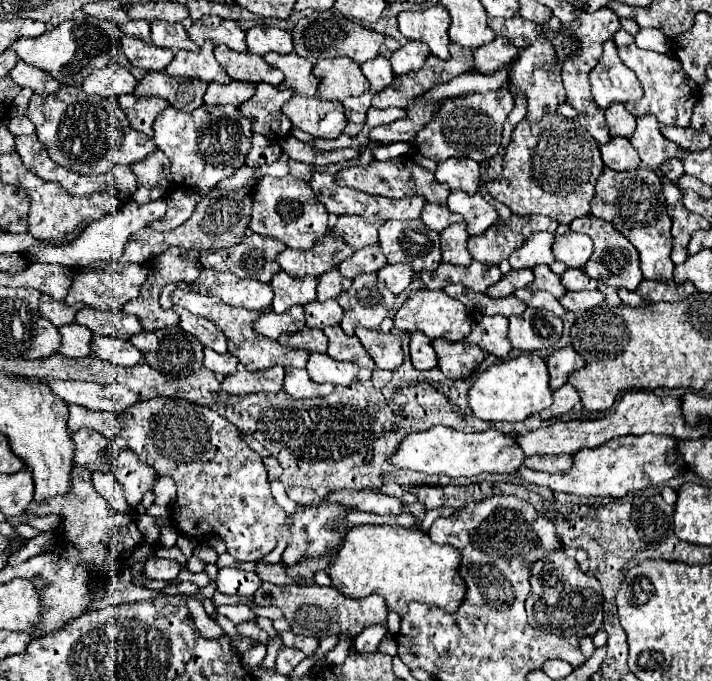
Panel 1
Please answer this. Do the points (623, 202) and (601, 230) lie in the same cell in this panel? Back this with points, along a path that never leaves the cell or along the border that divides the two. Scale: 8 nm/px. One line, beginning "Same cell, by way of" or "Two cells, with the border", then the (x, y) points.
Two cells, with the border (591, 213), (598, 218), (611, 222), (614, 228), (628, 238), (636, 247), (636, 250), (639, 252), (639, 265), (643, 279)

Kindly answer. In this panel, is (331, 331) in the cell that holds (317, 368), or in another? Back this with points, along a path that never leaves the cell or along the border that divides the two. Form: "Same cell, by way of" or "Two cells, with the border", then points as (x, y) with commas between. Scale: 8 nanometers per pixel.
Two cells, with the border (327, 353), (328, 356), (331, 356), (334, 360), (339, 360), (342, 362), (353, 362), (354, 364), (357, 364), (357, 367), (359, 367), (357, 380)

